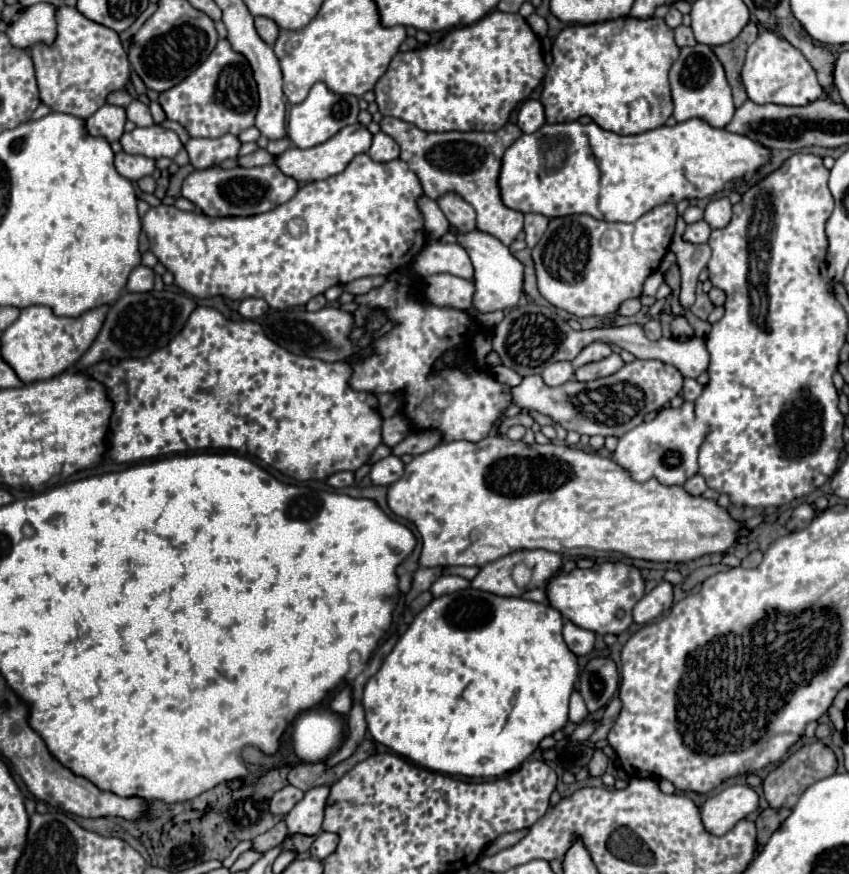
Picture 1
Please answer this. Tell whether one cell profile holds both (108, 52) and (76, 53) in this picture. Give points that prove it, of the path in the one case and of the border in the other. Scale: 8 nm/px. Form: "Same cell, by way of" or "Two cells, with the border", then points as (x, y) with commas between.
Same cell, by way of (105, 59)

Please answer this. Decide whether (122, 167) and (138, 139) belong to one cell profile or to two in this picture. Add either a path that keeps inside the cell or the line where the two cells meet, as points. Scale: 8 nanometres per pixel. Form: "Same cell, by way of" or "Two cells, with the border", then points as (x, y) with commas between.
Two cells, with the border (122, 150), (132, 155), (143, 155), (144, 157), (149, 157), (150, 159), (155, 160)

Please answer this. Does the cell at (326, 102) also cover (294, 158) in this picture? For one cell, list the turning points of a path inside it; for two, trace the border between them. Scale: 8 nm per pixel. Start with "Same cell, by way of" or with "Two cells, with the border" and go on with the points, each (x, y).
Two cells, with the border (292, 145), (300, 149), (309, 149), (310, 147), (321, 145), (336, 135), (340, 129), (359, 122)

